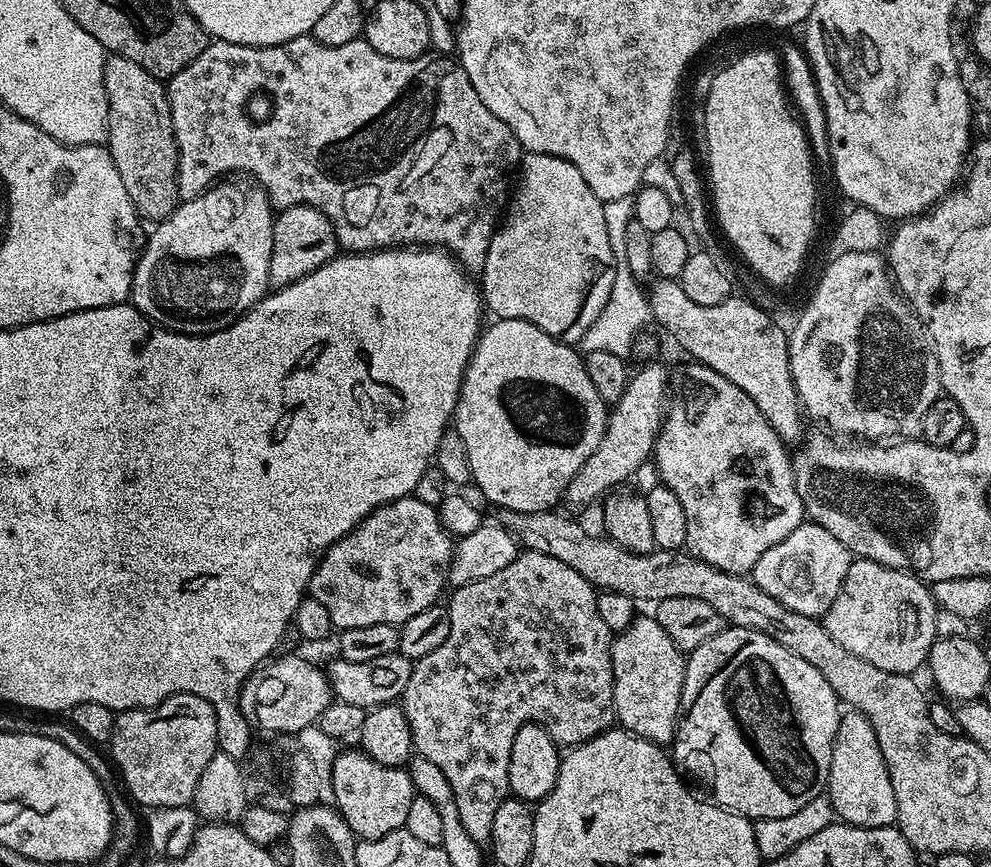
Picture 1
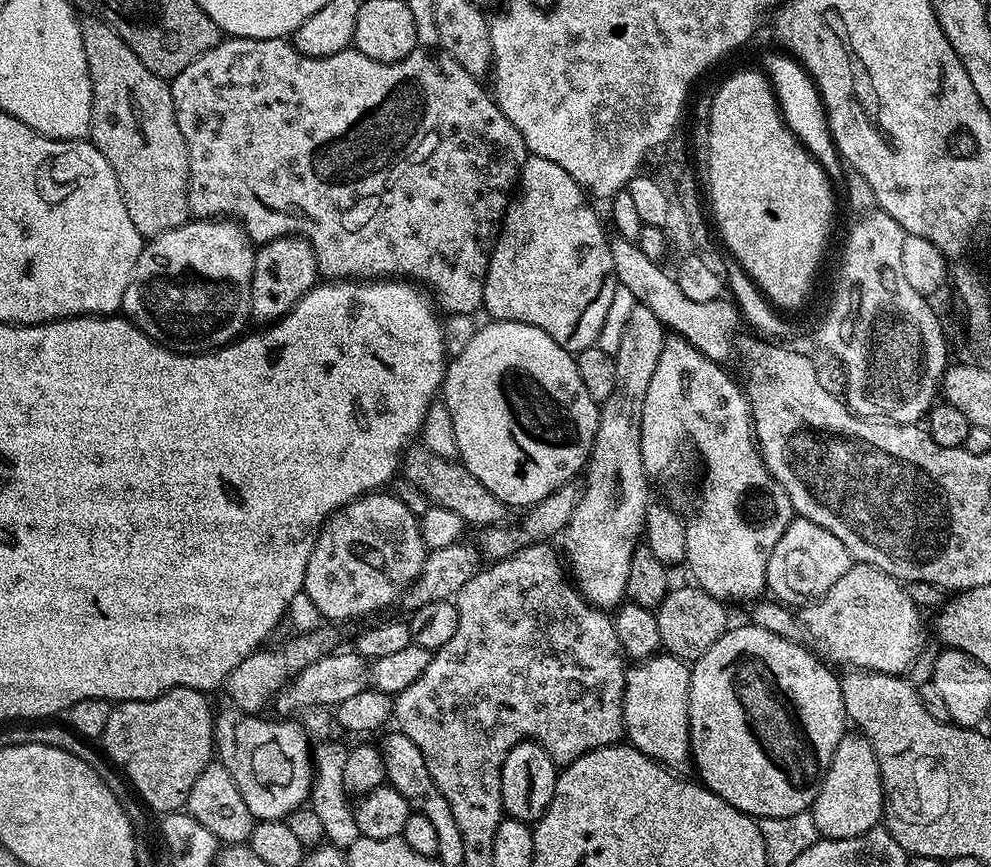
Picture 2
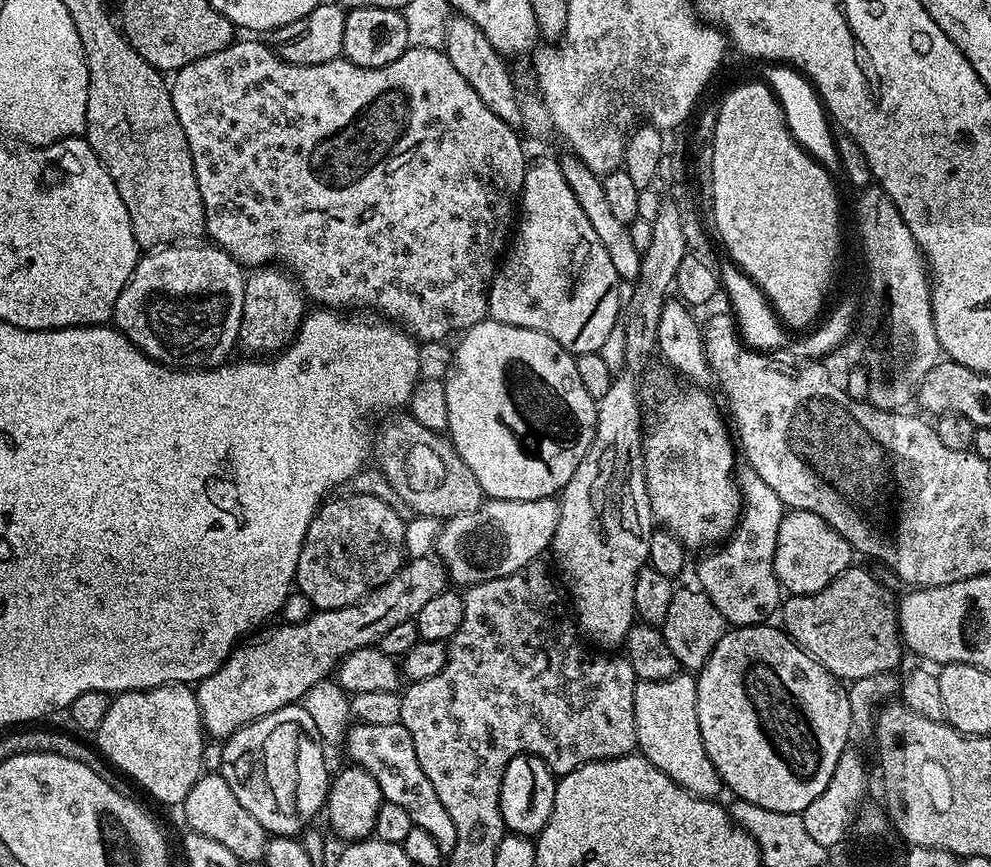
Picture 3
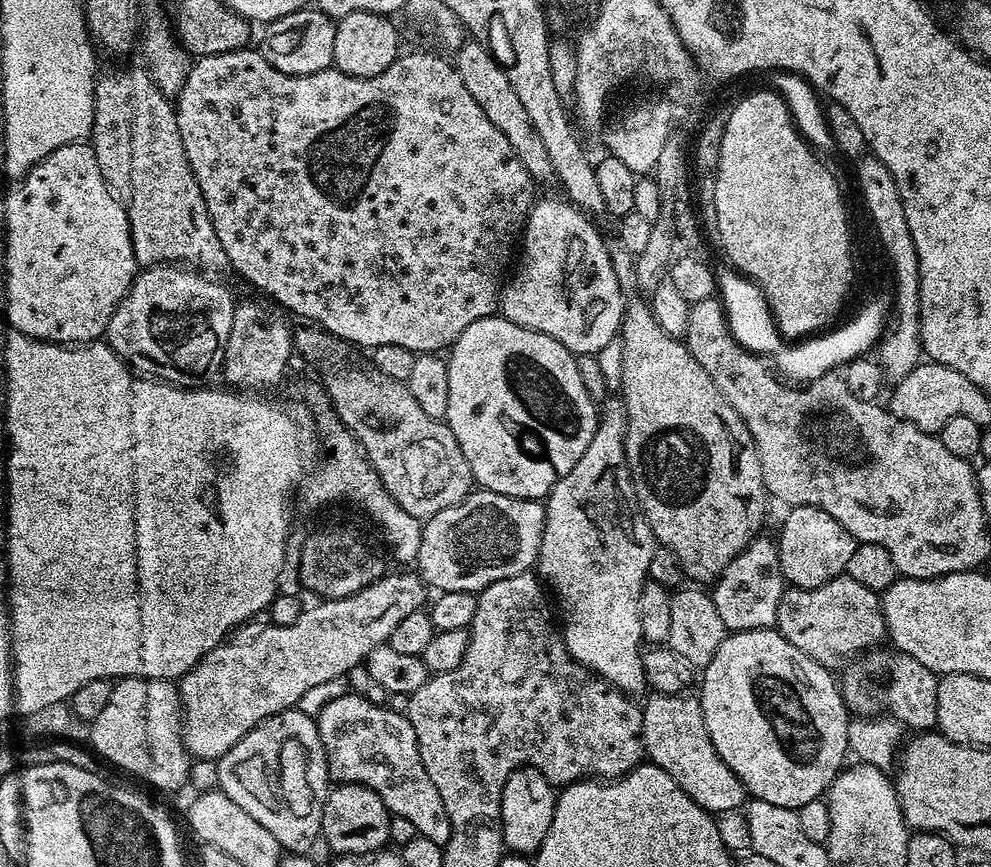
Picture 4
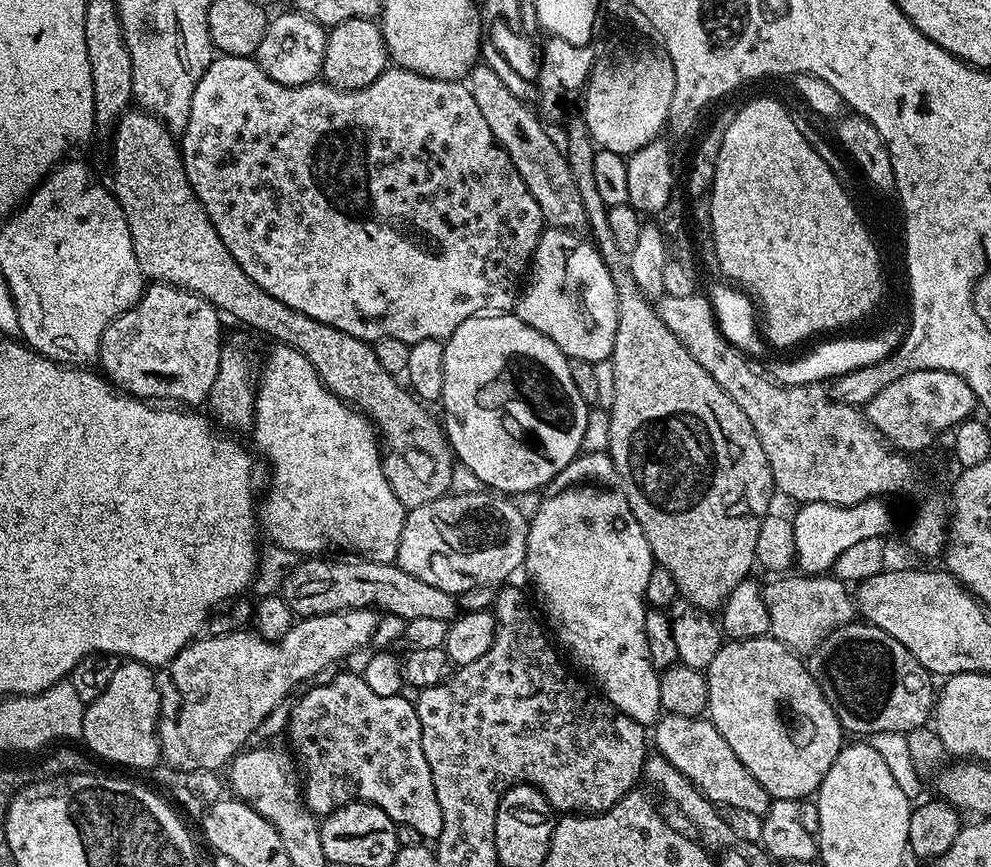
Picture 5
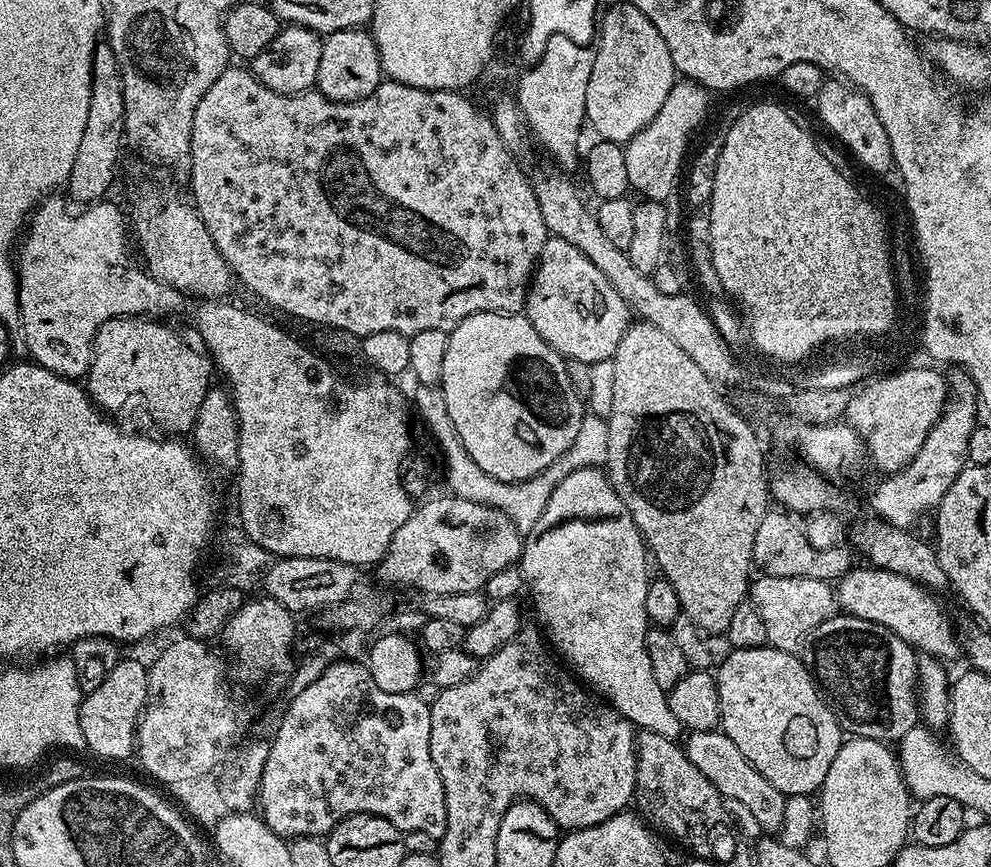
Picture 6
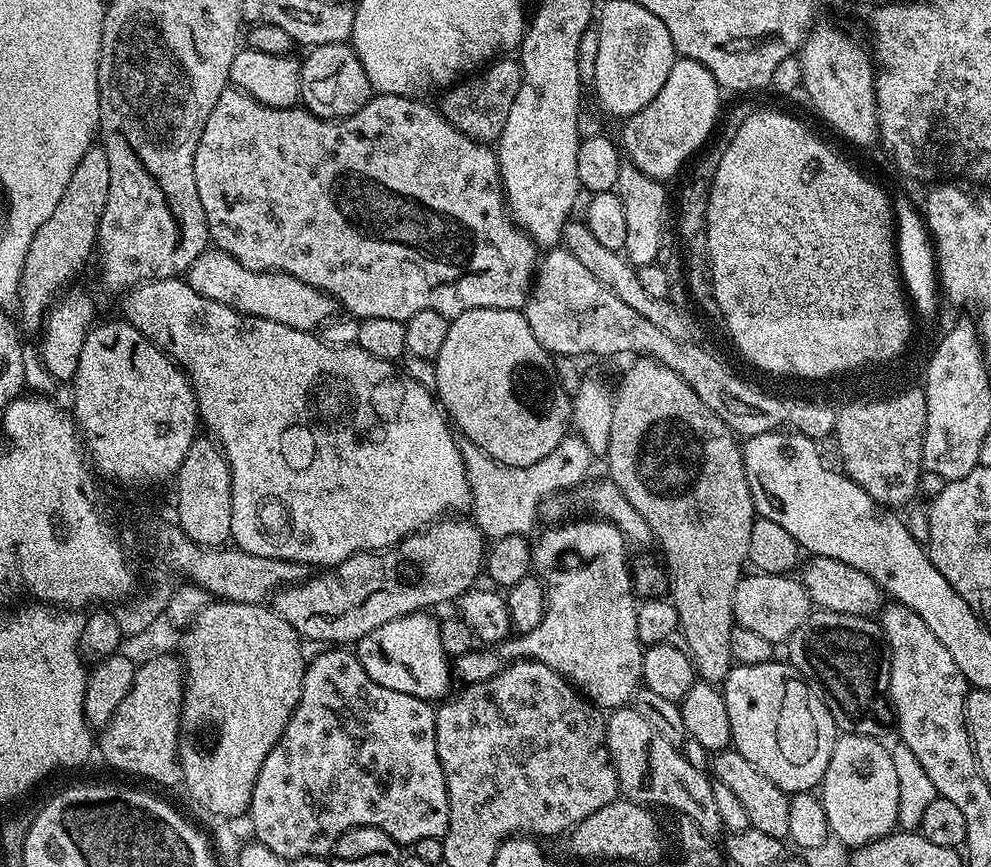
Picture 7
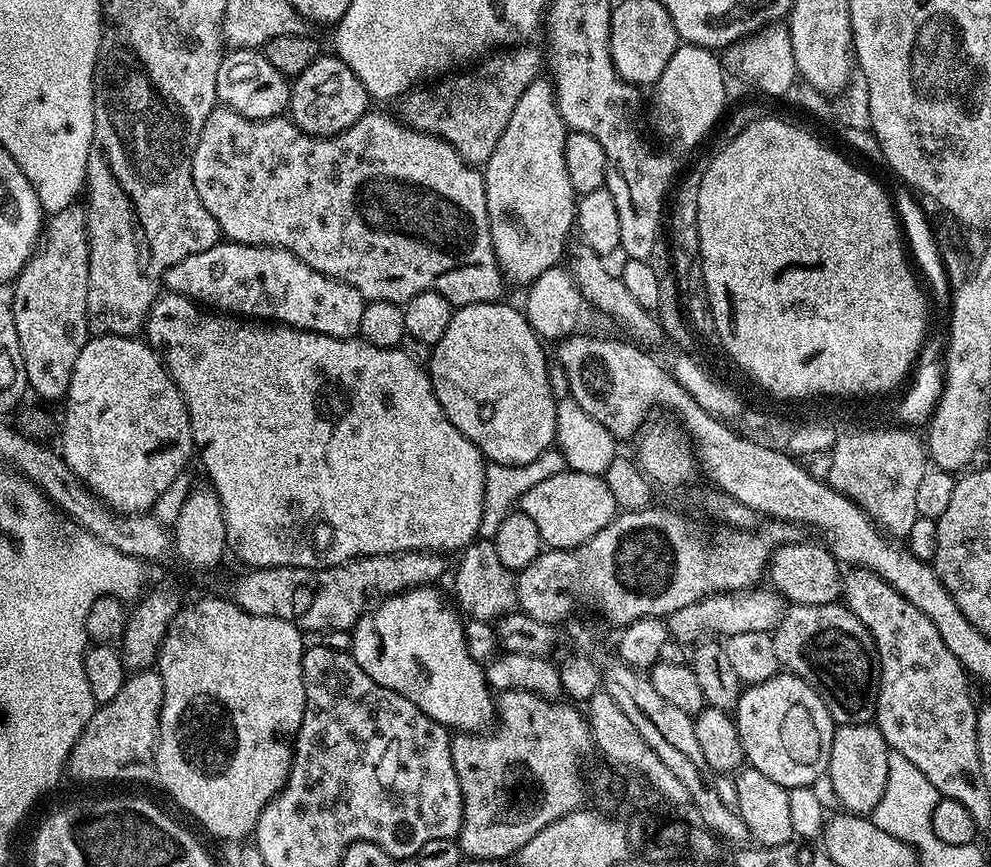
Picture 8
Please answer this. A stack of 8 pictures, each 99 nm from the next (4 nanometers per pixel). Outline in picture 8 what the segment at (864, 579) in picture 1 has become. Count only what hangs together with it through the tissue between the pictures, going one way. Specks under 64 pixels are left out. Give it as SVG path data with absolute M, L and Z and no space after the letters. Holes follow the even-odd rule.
M757 586L742 592L709 596L696 604L682 606L682 610L674 610L668 615L666 623L668 626L668 634L671 639L678 641L680 644L695 646L701 643L709 634L716 634L712 632L721 632L721 637L724 638L733 636L734 634L742 634L743 632L775 633L776 627L782 622L785 611L786 601L775 588L771 586L765 586L765 588L763 588L763 586Z

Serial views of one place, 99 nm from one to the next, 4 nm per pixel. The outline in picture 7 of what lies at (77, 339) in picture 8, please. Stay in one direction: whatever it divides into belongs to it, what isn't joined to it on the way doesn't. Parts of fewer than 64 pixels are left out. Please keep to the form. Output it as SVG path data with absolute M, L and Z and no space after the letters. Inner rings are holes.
M90 147L86 154L82 154L82 162L74 166L74 174L70 174L70 182L66 185L66 191L62 193L62 199L58 201L54 214L50 214L50 218L46 218L46 222L38 226L38 234L34 234L30 242L30 250L22 266L18 297L18 324L25 333L41 331L44 317L52 307L54 298L59 297L71 285L68 283L79 274L80 267L88 260L88 255L91 252L93 255L102 210L109 194L110 162L106 162L103 147Z

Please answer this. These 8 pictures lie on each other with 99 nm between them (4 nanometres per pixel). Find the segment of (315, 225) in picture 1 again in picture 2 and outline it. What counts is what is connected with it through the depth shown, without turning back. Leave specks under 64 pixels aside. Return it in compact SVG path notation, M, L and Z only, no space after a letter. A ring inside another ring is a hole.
M283 236L261 245L254 254L254 270L251 272L251 321L258 326L267 326L280 320L317 283L316 255L312 245L302 236Z

